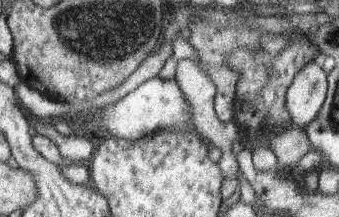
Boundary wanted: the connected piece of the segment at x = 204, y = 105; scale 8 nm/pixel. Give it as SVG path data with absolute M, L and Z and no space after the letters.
M181 59L175 66L176 74L175 79L181 88L181 91L185 94L185 97L189 100L192 107L192 114L194 115L194 130L202 135L207 141L212 142L215 146L220 147L222 155L218 161L219 169L223 177L237 179L237 171L239 165L234 154L236 143L240 133L232 129L230 125L225 122L221 122L215 114L213 109L214 97L216 93L216 86L213 84L206 72L202 70L198 62L192 59Z

